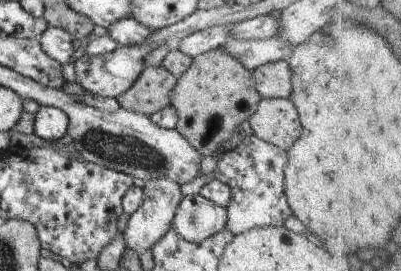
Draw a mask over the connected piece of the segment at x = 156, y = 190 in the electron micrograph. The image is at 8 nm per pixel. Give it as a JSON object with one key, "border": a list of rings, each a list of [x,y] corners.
{"border":[[[159,177],[145,181],[142,188],[144,199],[141,206],[130,216],[126,229],[121,232],[124,236],[125,244],[133,249],[137,254],[151,249],[152,246],[172,228],[172,220],[184,197],[181,193],[180,184],[167,177]]]}

